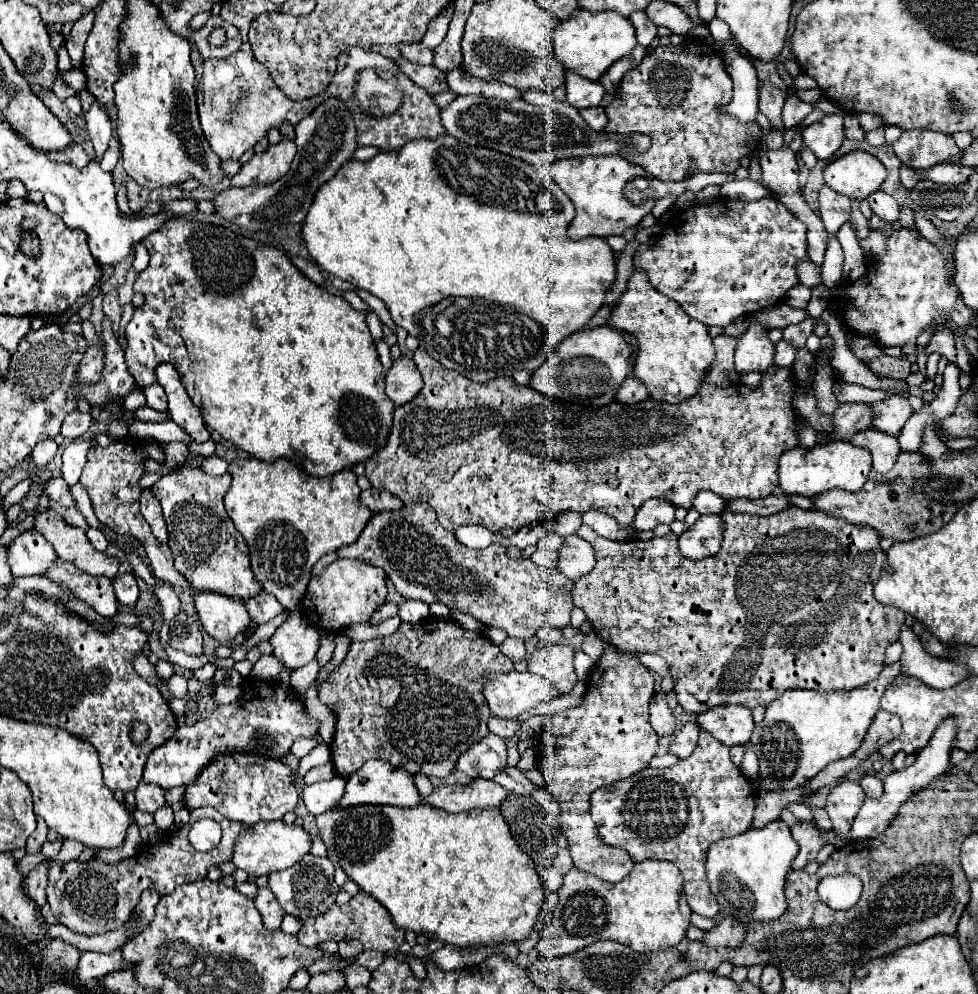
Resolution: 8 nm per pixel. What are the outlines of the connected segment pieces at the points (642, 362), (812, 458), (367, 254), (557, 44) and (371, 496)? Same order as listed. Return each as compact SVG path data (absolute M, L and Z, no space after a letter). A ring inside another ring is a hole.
M634 273L630 277L628 289L620 295L618 307L612 309L608 325L628 331L638 339L638 357L634 365L636 377L656 401L680 403L696 395L716 359L708 327L684 313L684 309L680 309L670 297L656 293L656 289L648 285L644 273Z
M828 441L828 443L816 443L814 447L796 447L784 451L778 465L780 465L778 467L780 487L786 495L816 497L832 489L860 491L872 469L872 459L868 449L856 447L850 441Z
M444 135L436 141L410 141L404 149L396 153L378 153L374 159L360 163L348 161L340 173L320 193L316 193L312 209L302 225L302 237L310 255L316 259L322 271L336 275L354 287L366 289L378 299L382 299L396 325L406 329L420 341L420 347L436 359L442 367L456 371L476 383L486 383L496 377L512 377L520 369L534 371L546 361L546 357L558 347L562 339L580 331L604 305L604 293L616 281L616 261L614 251L600 237L586 237L584 241L572 241L566 233L574 219L574 203L554 181L544 181L538 177L536 167L496 153L492 149L472 149L452 135Z
M576 9L568 19L560 21L560 25L554 31L554 49L558 61L566 69L582 77L588 77L590 81L598 81L610 65L614 65L620 57L632 53L636 45L638 41L630 19L622 17L616 11L592 13L588 9Z
M366 489L360 495L362 505L366 505L372 513L380 513L380 511L396 511L402 505L402 501L398 501L396 497L392 497L392 493L388 491L380 491L380 489Z

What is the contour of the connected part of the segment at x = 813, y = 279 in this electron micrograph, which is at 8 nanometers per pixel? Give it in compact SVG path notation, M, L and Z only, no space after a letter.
M804 259L798 263L798 277L800 277L800 283L804 283L806 287L816 287L820 285L820 267Z

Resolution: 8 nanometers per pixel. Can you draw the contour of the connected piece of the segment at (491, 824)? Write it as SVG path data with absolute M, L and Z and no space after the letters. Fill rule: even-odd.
M416 805L410 809L402 809L402 807L356 807L356 809L332 809L328 813L322 813L320 817L316 817L316 825L320 827L320 835L322 841L328 847L328 857L334 865L340 865L348 877L352 881L356 881L360 885L360 889L368 895L372 895L376 901L380 901L388 913L392 915L394 923L402 929L410 929L414 933L422 933L428 935L430 939L438 939L442 943L450 943L458 949L466 949L466 947L484 947L490 941L492 943L502 943L502 941L512 941L512 943L520 943L524 939L528 939L528 935L532 933L538 917L542 915L546 901L544 901L544 885L540 881L540 877L534 871L534 861L530 859L530 855L522 853L518 843L514 841L510 827L506 823L506 819L502 817L498 807L488 807L488 809L470 809L470 811L462 811L462 813L444 813L438 809L432 809L430 805Z

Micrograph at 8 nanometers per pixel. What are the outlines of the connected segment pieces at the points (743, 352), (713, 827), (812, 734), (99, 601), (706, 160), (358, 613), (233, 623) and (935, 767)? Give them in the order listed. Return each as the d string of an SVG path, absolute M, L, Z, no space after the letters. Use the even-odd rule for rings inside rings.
M750 323L746 333L738 339L736 369L738 373L762 373L774 363L774 343L768 339L768 329L760 323Z
M700 731L694 753L674 767L642 769L626 781L596 789L590 795L590 815L602 841L624 849L634 863L646 859L672 861L684 877L684 895L690 909L714 917L718 903L706 879L706 853L712 843L750 829L756 795L752 781L730 761L728 747L720 745L710 733Z
M900 663L886 665L868 685L848 693L812 693L808 689L788 689L770 707L766 717L754 727L752 745L760 761L760 787L764 791L790 791L808 783L828 763L850 757L860 747L886 687L900 675Z
M56 559L52 567L44 573L44 577L48 577L50 581L56 581L68 593L88 603L102 617L114 617L118 611L112 579L80 573L80 569L76 569L72 563L62 559Z
M686 39L686 41L682 41L680 45L672 45L672 43L670 43L670 45L658 45L658 47L650 49L650 51L644 55L642 63L640 63L636 69L628 71L628 73L624 75L622 85L620 85L620 91L618 91L614 103L610 103L610 105L606 107L608 123L606 123L606 127L604 127L602 131L604 131L604 133L616 133L616 135L626 135L626 133L628 133L628 135L630 135L630 133L646 133L646 135L650 135L650 137L652 137L652 147L650 147L648 151L644 151L644 153L624 151L622 157L624 157L626 161L634 163L634 165L644 167L648 173L652 173L652 175L658 177L660 181L682 181L686 175L696 175L696 173L734 173L734 171L740 167L740 159L758 149L760 139L762 139L762 129L760 129L760 125L758 125L756 121L742 123L742 121L738 121L736 117L730 117L730 115L726 115L726 113L720 111L722 107L726 107L726 105L730 103L732 92L732 79L730 79L730 75L728 75L726 69L724 69L724 61L722 61L720 53L718 53L716 49L712 49L708 43L694 41L694 39Z
M338 559L338 561L330 563L330 565L326 565L320 575L310 579L310 585L306 589L302 607L304 607L306 617L310 617L312 623L318 629L336 633L338 629L346 629L346 627L350 627L354 623L370 621L370 617L384 605L384 601L386 601L386 573L384 573L384 569L366 565L362 561L356 561L356 559Z
M196 593L194 605L206 633L220 643L232 641L252 623L244 601L240 599L230 599L220 593Z
M948 717L940 723L940 727L936 729L930 745L924 747L924 751L920 751L920 755L916 755L916 765L910 765L904 771L894 771L884 779L884 793L880 799L866 799L862 809L858 811L858 817L852 825L852 839L868 839L868 837L878 837L880 833L884 833L890 823L896 819L900 805L914 793L920 791L924 785L928 785L928 781L934 781L936 777L942 777L946 773L946 769L950 769L950 751L952 751L952 743L956 739L956 719Z

